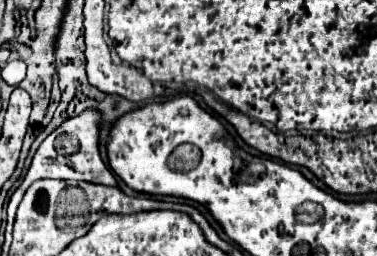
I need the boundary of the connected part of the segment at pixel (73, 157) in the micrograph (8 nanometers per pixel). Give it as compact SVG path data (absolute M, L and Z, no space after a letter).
M86 110L76 118L66 120L58 130L54 130L38 148L32 166L20 184L18 192L24 194L28 186L42 178L54 178L54 180L76 180L76 182L92 182L92 184L104 184L104 186L116 186L116 178L106 168L106 164L100 160L98 152L98 112Z

